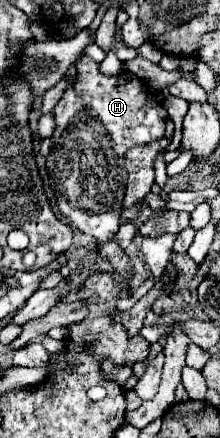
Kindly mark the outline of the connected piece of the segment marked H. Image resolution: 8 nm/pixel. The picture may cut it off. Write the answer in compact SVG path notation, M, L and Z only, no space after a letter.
M83 56L77 62L77 72L77 80L65 90L53 110L57 118L57 128L51 136L55 146L47 158L45 170L53 180L59 212L67 216L77 230L93 236L103 258L111 262L123 280L129 280L133 262L115 242L127 184L123 154L131 146L163 138L163 116L167 116L167 112L151 90L129 72L105 76L99 72L99 64L89 56Z

